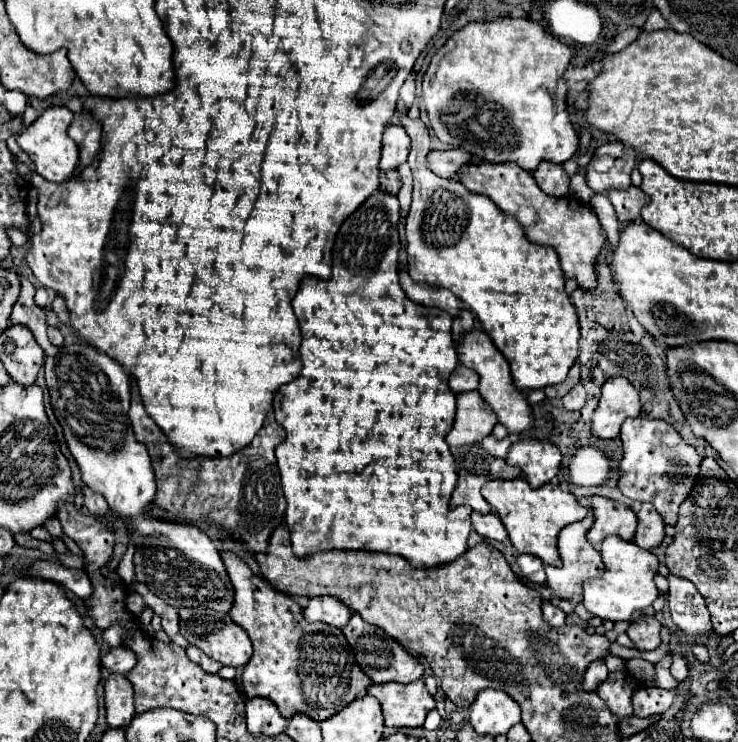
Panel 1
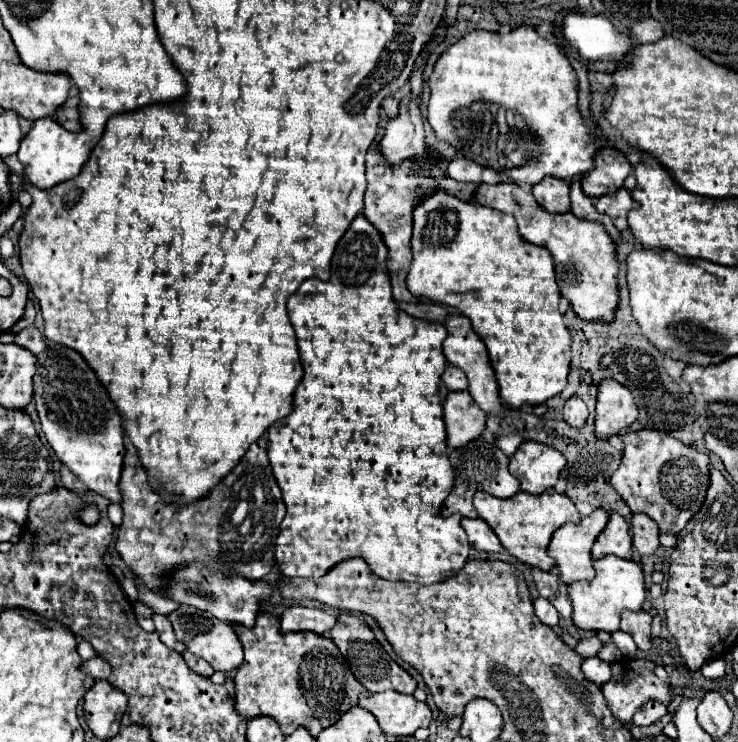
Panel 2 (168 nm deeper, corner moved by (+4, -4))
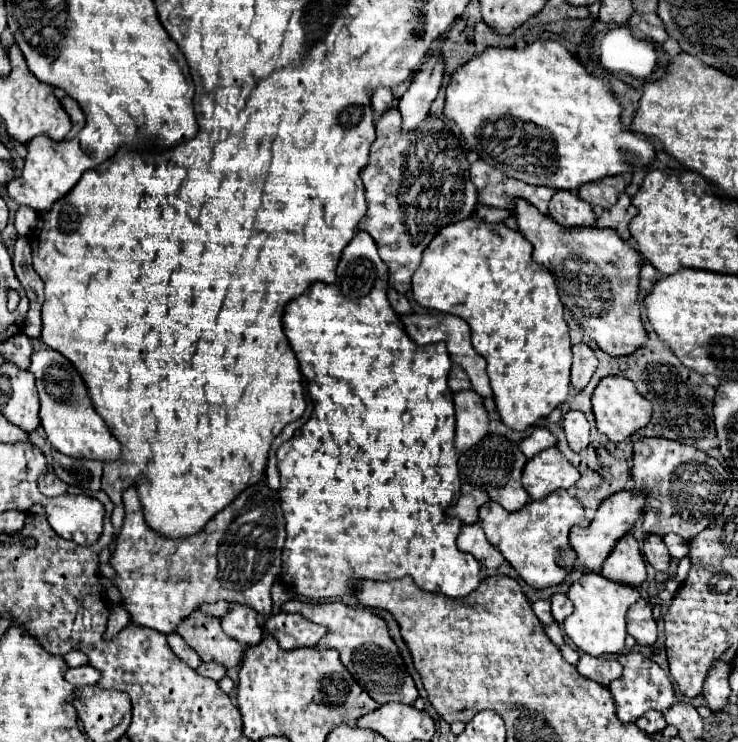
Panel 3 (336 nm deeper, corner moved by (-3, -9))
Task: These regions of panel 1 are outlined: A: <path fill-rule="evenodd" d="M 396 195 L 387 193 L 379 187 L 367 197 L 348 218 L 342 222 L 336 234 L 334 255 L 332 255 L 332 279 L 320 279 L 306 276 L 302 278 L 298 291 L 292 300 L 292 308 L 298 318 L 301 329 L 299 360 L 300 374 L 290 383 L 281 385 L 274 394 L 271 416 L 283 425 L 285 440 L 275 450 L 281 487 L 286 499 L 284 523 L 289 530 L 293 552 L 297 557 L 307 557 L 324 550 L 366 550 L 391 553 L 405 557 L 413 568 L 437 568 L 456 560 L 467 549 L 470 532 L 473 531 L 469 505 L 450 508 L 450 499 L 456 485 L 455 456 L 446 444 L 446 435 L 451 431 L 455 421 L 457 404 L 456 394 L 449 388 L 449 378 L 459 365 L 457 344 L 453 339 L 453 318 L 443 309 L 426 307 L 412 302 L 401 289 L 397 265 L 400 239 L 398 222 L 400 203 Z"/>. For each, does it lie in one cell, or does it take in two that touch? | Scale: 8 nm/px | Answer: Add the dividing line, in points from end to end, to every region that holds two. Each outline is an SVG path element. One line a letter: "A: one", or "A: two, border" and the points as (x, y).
A: one

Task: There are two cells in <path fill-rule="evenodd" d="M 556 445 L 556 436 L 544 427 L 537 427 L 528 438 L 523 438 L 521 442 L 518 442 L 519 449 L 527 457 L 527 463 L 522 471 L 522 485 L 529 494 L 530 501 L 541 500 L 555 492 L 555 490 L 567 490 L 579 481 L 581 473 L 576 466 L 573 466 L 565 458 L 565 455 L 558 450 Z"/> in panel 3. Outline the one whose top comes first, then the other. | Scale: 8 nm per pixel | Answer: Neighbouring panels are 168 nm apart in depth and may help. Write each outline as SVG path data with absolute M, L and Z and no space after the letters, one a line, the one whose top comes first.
M537 427L528 438L523 438L521 442L518 442L519 449L521 449L521 452L523 452L527 459L531 459L535 454L539 454L539 452L542 452L546 448L556 445L556 436L544 427Z
M550 446L527 459L522 471L522 485L530 501L541 500L555 490L571 488L581 473L556 446Z

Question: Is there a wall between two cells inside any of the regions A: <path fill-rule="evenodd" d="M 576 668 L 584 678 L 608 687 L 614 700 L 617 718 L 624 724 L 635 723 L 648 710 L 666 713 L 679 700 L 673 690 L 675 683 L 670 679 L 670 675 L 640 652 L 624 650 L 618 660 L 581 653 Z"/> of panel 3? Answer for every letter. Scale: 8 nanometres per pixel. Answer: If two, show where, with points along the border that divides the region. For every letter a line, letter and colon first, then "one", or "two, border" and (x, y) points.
A: two, border (618, 660), (622, 667), (622, 672), (608, 687)

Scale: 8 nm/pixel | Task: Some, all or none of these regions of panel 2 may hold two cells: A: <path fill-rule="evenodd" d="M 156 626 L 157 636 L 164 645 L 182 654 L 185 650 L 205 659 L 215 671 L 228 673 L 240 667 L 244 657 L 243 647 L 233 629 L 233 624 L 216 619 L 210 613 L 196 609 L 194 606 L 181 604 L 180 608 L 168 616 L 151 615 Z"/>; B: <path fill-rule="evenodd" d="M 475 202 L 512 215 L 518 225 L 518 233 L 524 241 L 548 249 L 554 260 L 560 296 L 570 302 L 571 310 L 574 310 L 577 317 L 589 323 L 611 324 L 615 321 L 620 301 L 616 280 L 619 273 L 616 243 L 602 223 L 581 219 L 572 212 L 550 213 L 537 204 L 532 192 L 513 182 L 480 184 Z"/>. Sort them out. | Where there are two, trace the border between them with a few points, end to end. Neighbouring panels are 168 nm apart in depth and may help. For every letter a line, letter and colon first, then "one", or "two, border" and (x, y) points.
A: two, border (167, 616), (173, 633), (186, 649)
B: one

